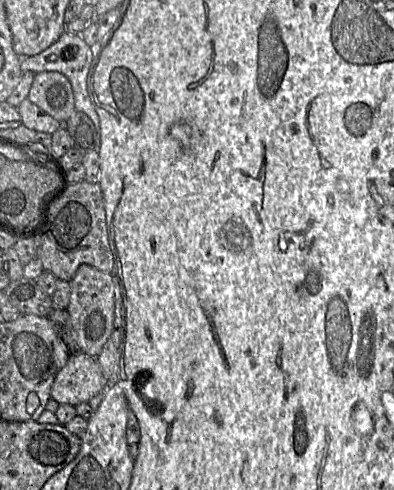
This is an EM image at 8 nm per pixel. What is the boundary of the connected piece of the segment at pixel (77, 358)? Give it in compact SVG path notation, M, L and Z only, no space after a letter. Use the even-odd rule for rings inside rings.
M85 353L70 355L65 366L57 373L51 398L59 404L77 406L105 391L108 381L103 376L96 358Z

